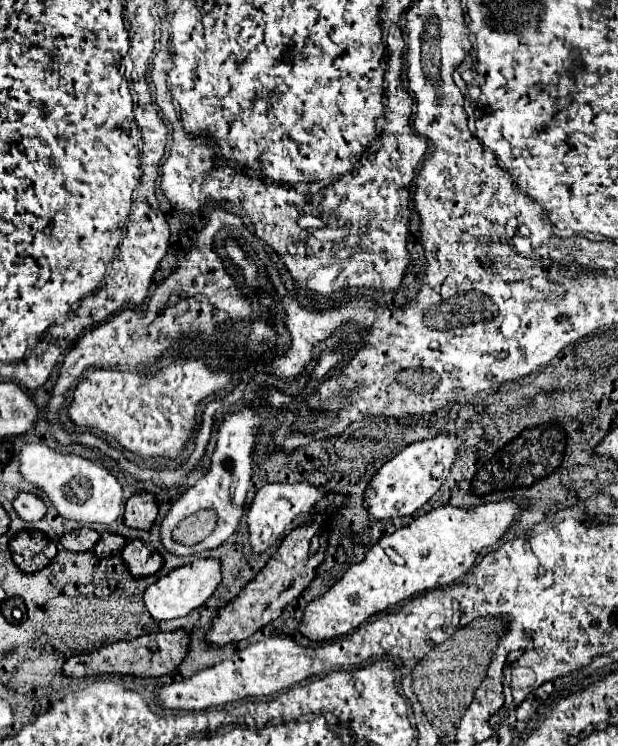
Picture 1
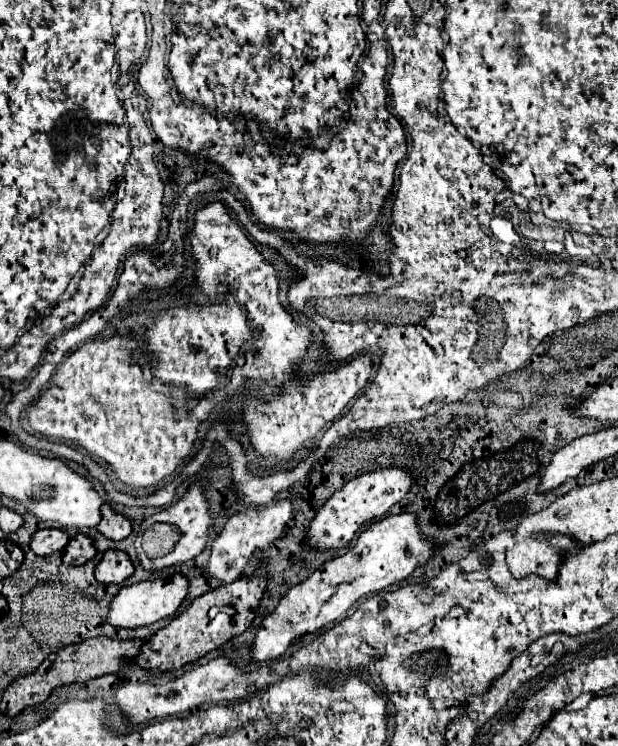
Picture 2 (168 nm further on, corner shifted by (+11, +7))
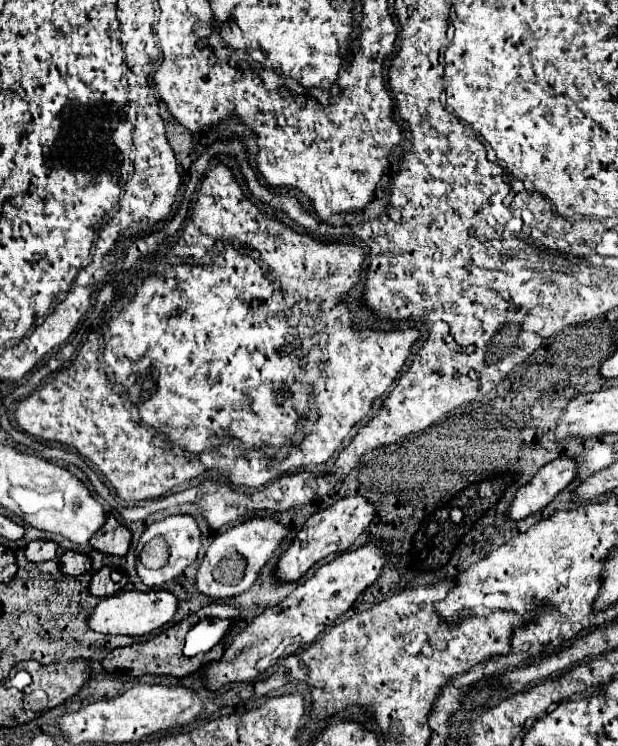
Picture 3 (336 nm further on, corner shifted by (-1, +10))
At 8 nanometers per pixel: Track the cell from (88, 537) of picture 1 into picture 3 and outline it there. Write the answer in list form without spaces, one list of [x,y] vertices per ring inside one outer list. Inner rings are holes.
[[[34,540],[34,542],[28,542],[26,544],[26,558],[34,564],[40,564],[40,562],[48,562],[56,556],[56,548],[58,544],[54,542],[48,542],[48,540]]]

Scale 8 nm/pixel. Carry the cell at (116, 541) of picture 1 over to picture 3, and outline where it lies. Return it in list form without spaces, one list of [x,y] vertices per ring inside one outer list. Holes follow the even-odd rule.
[[[64,552],[60,556],[60,572],[68,574],[68,576],[80,576],[90,572],[92,562],[86,554],[78,554],[78,552]]]

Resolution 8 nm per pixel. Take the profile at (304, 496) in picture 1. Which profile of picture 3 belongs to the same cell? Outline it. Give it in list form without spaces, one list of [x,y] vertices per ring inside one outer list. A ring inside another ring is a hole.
[[[252,518],[216,536],[210,548],[206,550],[202,564],[198,566],[196,572],[198,592],[218,600],[246,592],[256,582],[262,566],[268,562],[274,550],[284,542],[284,538],[286,538],[286,528],[272,518]]]

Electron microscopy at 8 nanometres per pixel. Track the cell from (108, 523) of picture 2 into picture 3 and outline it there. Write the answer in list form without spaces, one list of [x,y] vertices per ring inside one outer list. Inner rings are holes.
[[[108,514],[104,526],[90,538],[90,546],[108,556],[126,556],[130,548],[130,540],[132,540],[130,530],[120,526],[116,518]]]

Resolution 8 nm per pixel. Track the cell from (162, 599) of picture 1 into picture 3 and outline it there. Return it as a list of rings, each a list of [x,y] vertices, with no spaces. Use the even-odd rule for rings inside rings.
[[[160,590],[160,592],[118,592],[116,596],[104,598],[98,602],[94,612],[88,618],[88,628],[98,634],[122,634],[122,636],[144,636],[150,634],[164,624],[168,624],[178,608],[178,600],[174,594]]]

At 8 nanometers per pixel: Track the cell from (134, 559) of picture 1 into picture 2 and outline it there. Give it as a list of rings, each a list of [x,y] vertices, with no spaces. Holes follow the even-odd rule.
[[[108,549],[100,563],[96,565],[96,579],[100,583],[122,583],[134,573],[134,563],[128,553],[118,549]]]

